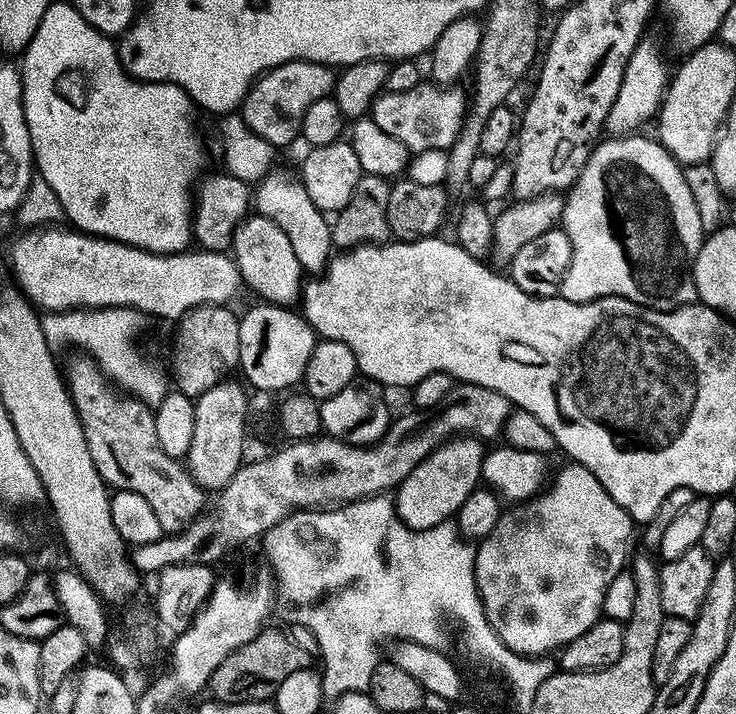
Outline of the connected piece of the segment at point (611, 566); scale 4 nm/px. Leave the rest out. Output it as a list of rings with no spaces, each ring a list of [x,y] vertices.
[[[568,462],[565,465],[565,468],[553,480],[551,477],[550,483],[543,491],[533,496],[531,500],[513,507],[516,508],[513,512],[505,511],[494,526],[492,533],[479,541],[478,547],[474,552],[476,591],[480,597],[480,603],[484,605],[484,615],[488,617],[489,624],[496,631],[500,640],[520,658],[524,658],[524,656],[540,656],[543,652],[553,651],[552,653],[555,653],[563,648],[564,645],[569,644],[574,638],[578,638],[578,634],[585,632],[593,622],[601,619],[606,590],[610,586],[610,582],[622,571],[626,561],[629,559],[628,539],[632,536],[632,528],[634,529],[633,520],[628,517],[626,510],[622,510],[622,506],[618,506],[618,502],[614,502],[610,498],[610,494],[606,494],[602,482],[598,482],[598,478],[594,478],[594,474],[590,474],[590,470],[586,470],[581,464],[575,462]]]

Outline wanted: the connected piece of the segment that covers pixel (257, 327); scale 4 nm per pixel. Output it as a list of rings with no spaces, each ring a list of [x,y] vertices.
[[[256,302],[248,313],[239,317],[240,343],[239,371],[253,384],[252,388],[261,392],[277,394],[291,384],[299,385],[304,379],[306,362],[314,350],[318,339],[312,325],[299,311],[288,306]]]

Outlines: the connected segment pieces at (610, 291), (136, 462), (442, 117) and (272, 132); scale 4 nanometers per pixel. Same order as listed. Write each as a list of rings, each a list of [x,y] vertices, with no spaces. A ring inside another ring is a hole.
[[[629,134],[615,138],[601,139],[588,153],[588,161],[584,164],[576,183],[572,185],[564,201],[564,212],[562,217],[562,227],[564,233],[570,238],[572,243],[572,261],[568,267],[568,272],[564,275],[564,280],[560,283],[558,295],[564,300],[569,300],[575,304],[597,300],[603,296],[621,296],[635,304],[641,304],[643,308],[653,308],[659,312],[669,312],[675,308],[681,308],[683,304],[693,303],[697,299],[696,279],[692,273],[692,265],[696,262],[696,256],[700,253],[700,248],[706,239],[706,233],[701,220],[698,219],[698,206],[694,206],[694,197],[690,195],[690,186],[686,186],[684,168],[680,161],[674,159],[672,155],[664,149],[659,139],[644,134]]]
[[[91,358],[72,360],[66,368],[66,389],[72,398],[72,405],[76,407],[76,416],[84,428],[84,438],[88,443],[90,458],[94,466],[100,470],[100,477],[104,483],[116,490],[142,494],[146,503],[154,510],[161,529],[165,533],[175,534],[185,527],[186,522],[197,519],[198,514],[206,508],[201,489],[195,480],[182,467],[181,461],[175,456],[166,455],[160,449],[158,434],[156,433],[156,418],[153,409],[143,404],[135,396],[121,394],[110,383],[107,376],[100,371],[100,365]]]
[[[421,82],[414,90],[405,92],[381,91],[370,107],[370,119],[386,134],[398,138],[409,153],[422,150],[449,149],[458,138],[466,111],[466,92],[460,86],[441,86],[435,82]]]
[[[291,60],[264,73],[244,95],[242,115],[254,135],[260,135],[273,146],[288,144],[300,136],[300,120],[314,106],[333,91],[334,72],[329,65],[309,60]]]

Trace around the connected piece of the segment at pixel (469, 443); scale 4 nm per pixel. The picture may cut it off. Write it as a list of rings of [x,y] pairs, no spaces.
[[[454,436],[433,449],[407,478],[397,485],[394,503],[400,520],[408,528],[420,531],[434,528],[456,515],[481,481],[486,455],[486,448],[483,446],[483,441],[477,437]]]

